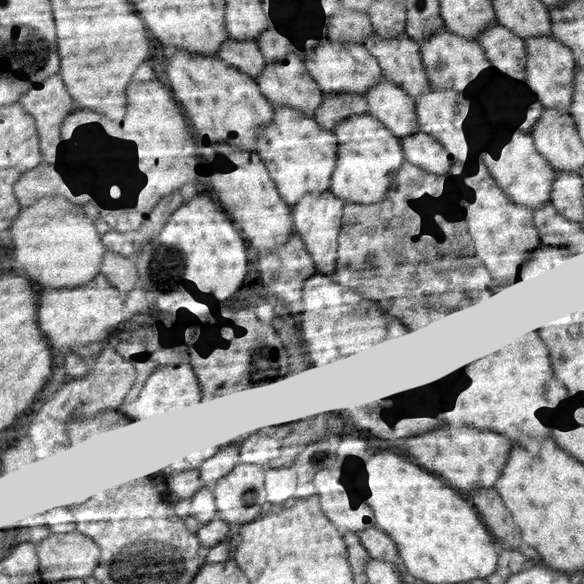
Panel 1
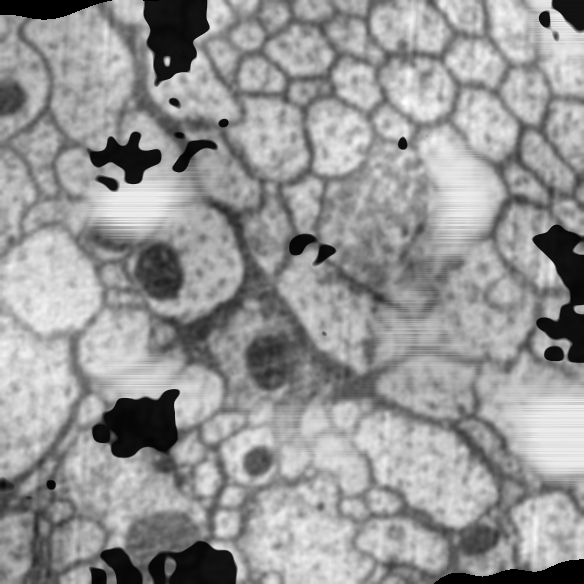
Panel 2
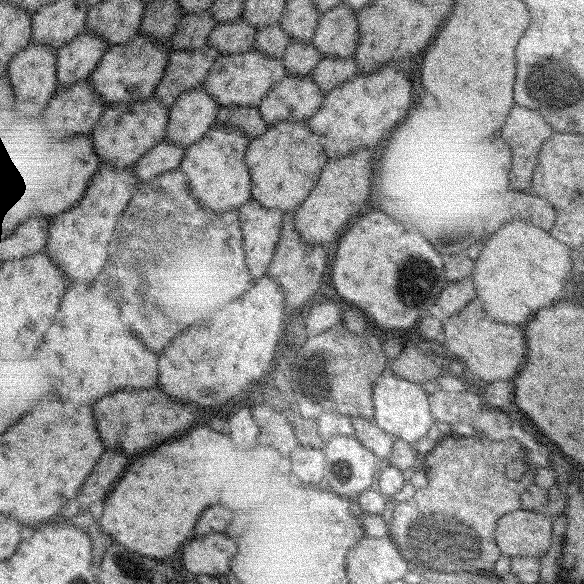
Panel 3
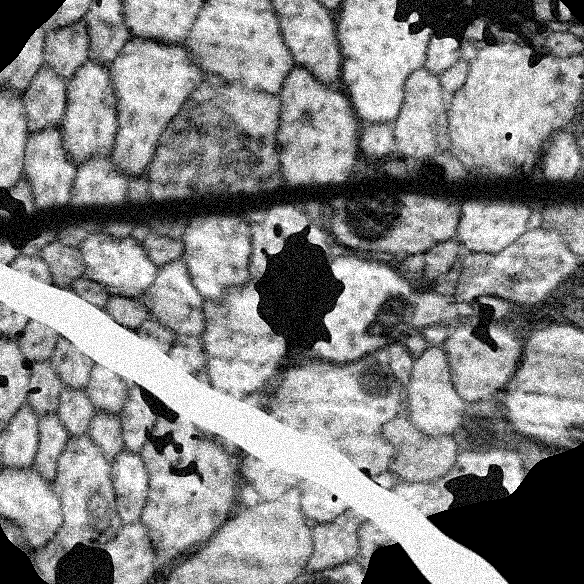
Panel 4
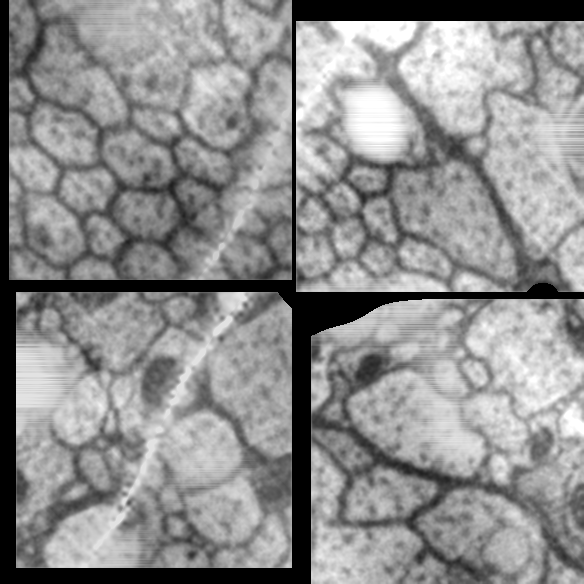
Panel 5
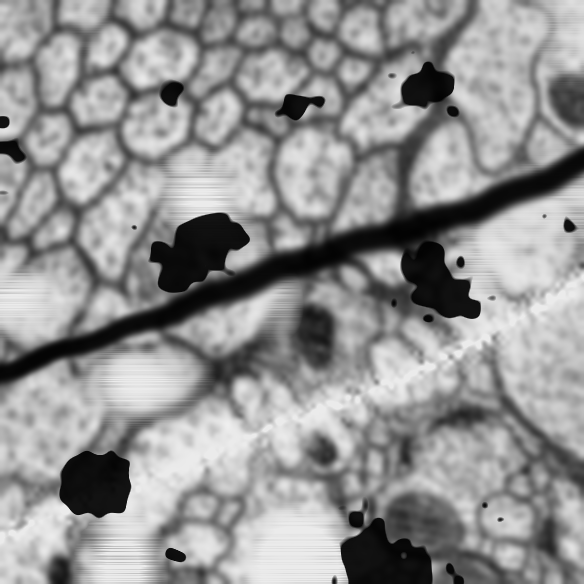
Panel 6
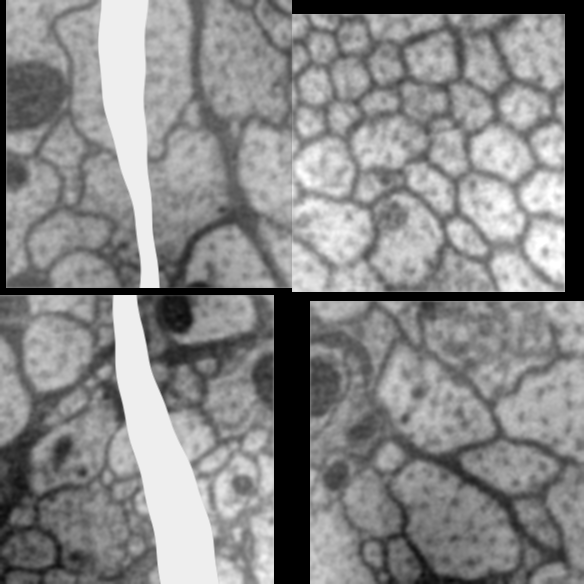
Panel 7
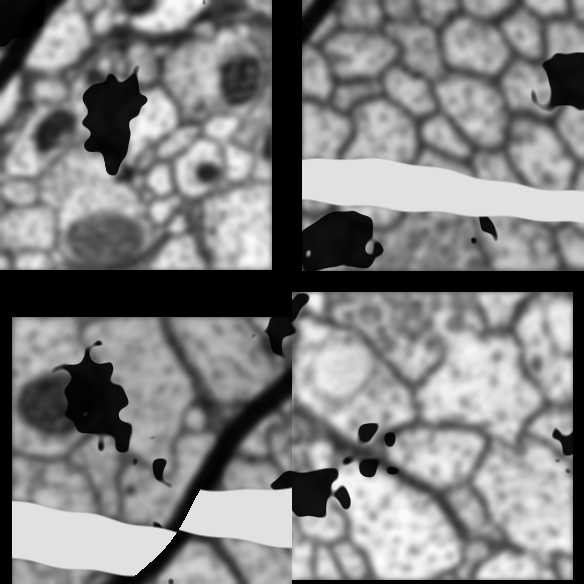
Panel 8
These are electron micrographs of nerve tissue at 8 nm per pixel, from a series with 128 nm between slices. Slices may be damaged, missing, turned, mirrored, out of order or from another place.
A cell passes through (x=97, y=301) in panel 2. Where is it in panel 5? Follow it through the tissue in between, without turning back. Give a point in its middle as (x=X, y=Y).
(x=227, y=514)

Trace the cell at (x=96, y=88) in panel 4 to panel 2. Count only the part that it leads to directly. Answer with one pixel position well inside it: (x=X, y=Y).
(x=492, y=130)

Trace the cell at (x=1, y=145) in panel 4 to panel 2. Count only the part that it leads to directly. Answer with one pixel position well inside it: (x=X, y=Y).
(x=512, y=25)

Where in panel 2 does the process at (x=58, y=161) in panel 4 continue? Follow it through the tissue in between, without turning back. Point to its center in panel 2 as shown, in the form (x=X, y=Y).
(x=473, y=60)

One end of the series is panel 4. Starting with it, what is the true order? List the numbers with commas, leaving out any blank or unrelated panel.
4, 7, 5, 8, 1, 3, 6, 2

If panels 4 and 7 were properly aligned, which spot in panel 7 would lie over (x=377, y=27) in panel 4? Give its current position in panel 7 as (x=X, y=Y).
(x=470, y=530)

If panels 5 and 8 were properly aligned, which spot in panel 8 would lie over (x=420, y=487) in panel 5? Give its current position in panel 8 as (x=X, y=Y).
(x=409, y=466)

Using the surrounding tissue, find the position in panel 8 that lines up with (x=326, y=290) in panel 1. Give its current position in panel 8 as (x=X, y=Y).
(x=307, y=317)

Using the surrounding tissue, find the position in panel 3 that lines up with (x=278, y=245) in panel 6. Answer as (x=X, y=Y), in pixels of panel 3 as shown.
(x=254, y=217)

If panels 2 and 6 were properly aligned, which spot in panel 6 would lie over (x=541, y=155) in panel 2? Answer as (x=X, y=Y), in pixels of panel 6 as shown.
(x=48, y=180)

